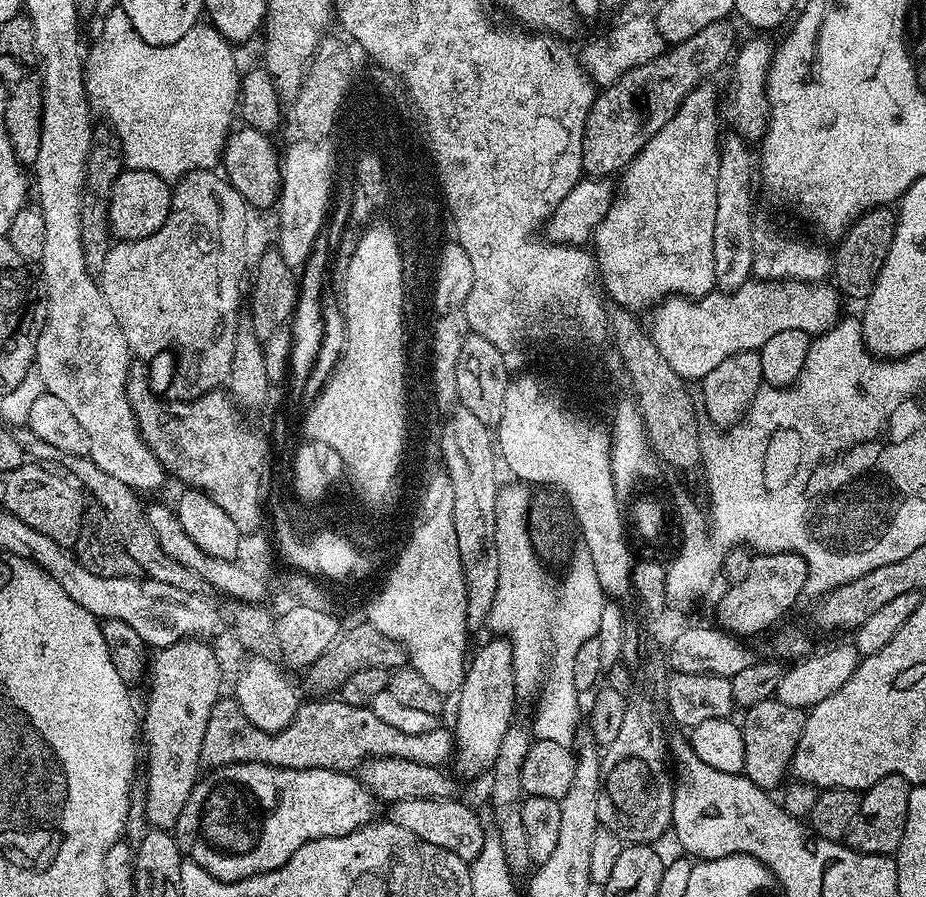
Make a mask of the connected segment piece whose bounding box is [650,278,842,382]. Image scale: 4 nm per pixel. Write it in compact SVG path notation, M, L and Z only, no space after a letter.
M751 278L738 289L732 292L713 290L706 296L692 298L686 296L670 296L655 305L651 309L652 326L650 325L650 335L654 342L654 346L658 348L658 353L665 359L665 364L669 365L674 373L681 377L685 382L700 382L706 374L710 374L710 370L714 370L714 366L718 366L718 362L726 362L726 358L730 358L739 352L755 352L766 342L770 342L770 338L774 338L774 334L779 334L782 330L802 330L808 336L813 338L821 336L824 332L828 332L832 327L842 319L840 312L840 300L842 296L839 291L831 283L828 282L765 282L760 278Z

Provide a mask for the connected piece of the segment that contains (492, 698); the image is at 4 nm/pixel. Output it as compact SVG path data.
M491 638L480 649L471 653L464 680L460 683L456 700L456 728L454 727L455 775L472 780L475 776L491 773L496 767L498 750L506 730L513 727L512 711L518 693L514 678L514 654L507 640Z

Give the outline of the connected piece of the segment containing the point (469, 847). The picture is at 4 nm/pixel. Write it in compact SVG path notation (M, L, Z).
M406 798L398 800L393 804L387 805L386 816L387 823L394 826L402 826L402 830L410 830L410 834L414 834L418 838L422 838L422 842L430 842L430 846L442 846L442 850L450 850L454 854L458 854L458 858L469 862L479 861L480 851L486 839L486 831L484 832L484 824L480 821L480 816L468 804L462 804L460 799L435 800L434 798Z

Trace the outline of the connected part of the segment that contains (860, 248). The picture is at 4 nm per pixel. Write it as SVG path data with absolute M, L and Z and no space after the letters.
M881 206L857 216L856 221L839 237L837 244L840 245L834 251L834 284L847 299L849 296L852 300L860 300L859 302L867 301L878 282L886 254L890 254L890 242L894 242L895 233L896 212L891 207Z

